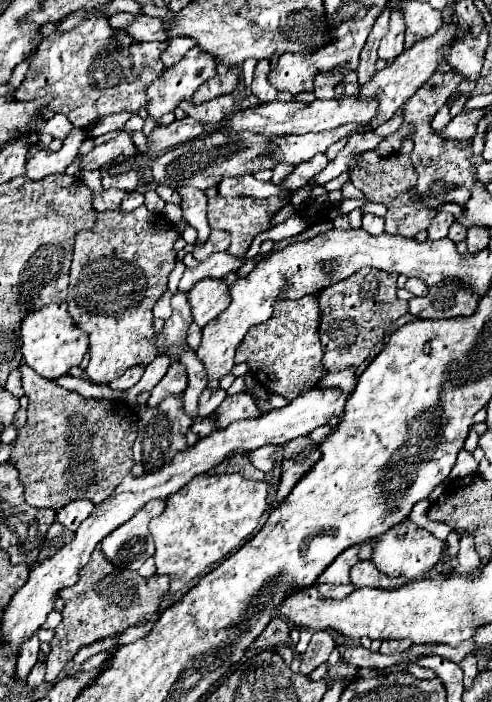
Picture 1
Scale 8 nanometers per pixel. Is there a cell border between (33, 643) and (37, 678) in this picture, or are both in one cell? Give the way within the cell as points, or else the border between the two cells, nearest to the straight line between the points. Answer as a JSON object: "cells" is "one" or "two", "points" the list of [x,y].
{"cells":"two","points":[[26,682],[28,674],[32,671],[32,668],[36,665],[36,662],[38,661]]}

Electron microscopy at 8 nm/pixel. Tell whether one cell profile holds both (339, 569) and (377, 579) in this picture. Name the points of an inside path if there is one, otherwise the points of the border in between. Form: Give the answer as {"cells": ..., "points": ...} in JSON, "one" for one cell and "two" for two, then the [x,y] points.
{"cells":"two","points":[[351,583],[349,577],[350,570],[352,569],[352,566],[355,566],[359,561]]}

